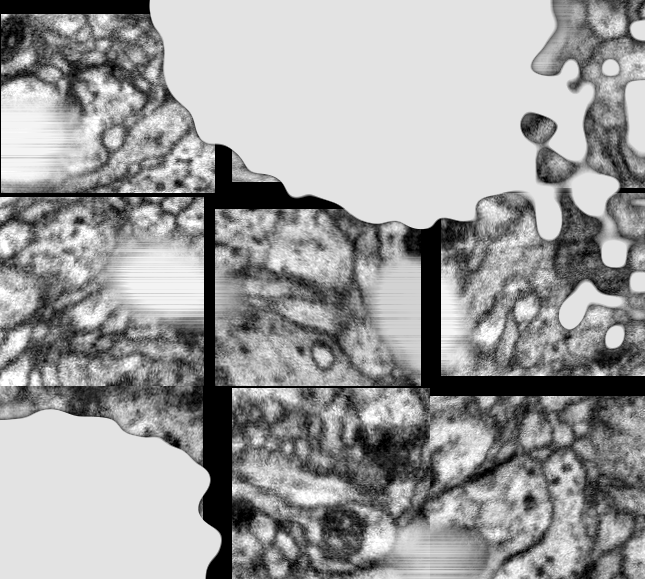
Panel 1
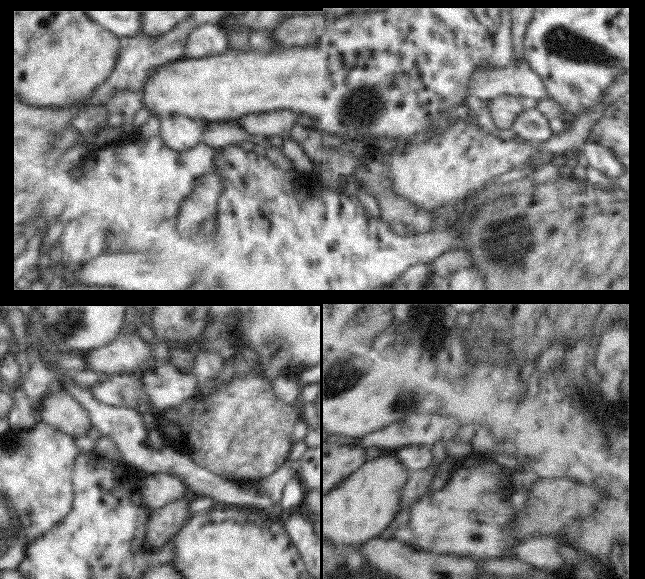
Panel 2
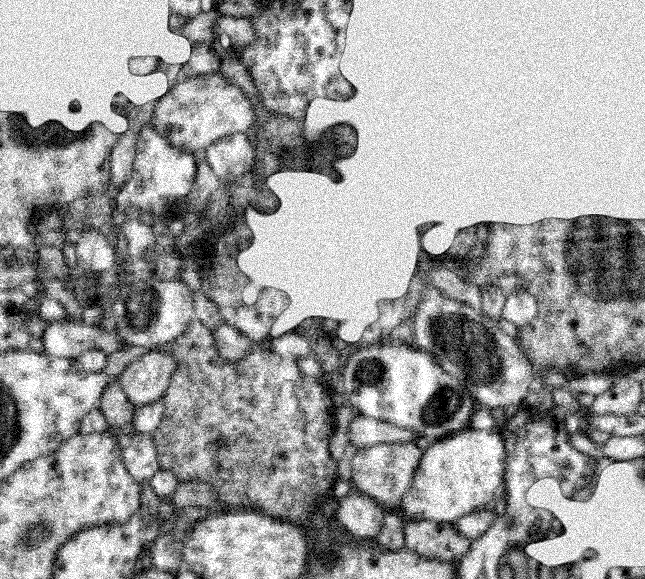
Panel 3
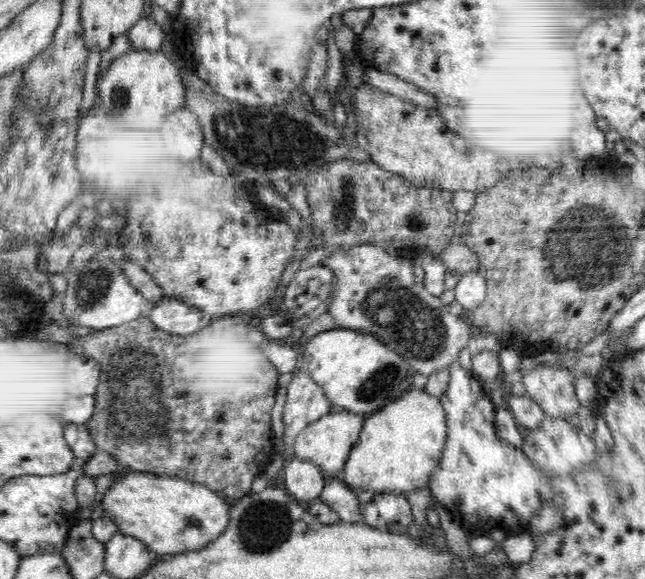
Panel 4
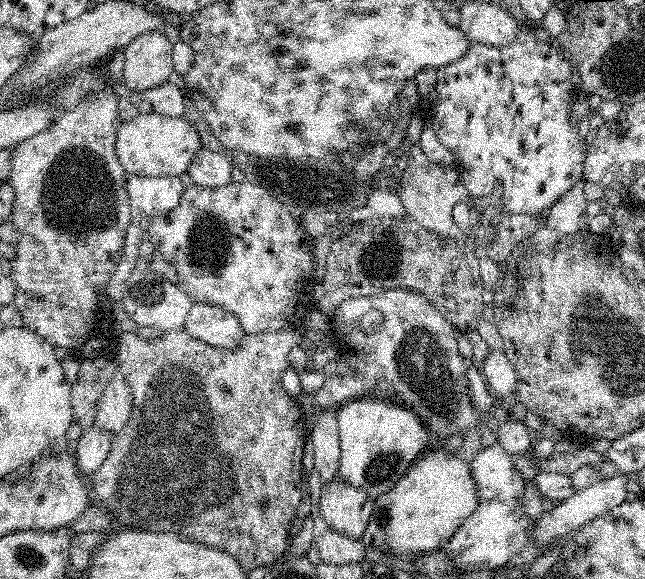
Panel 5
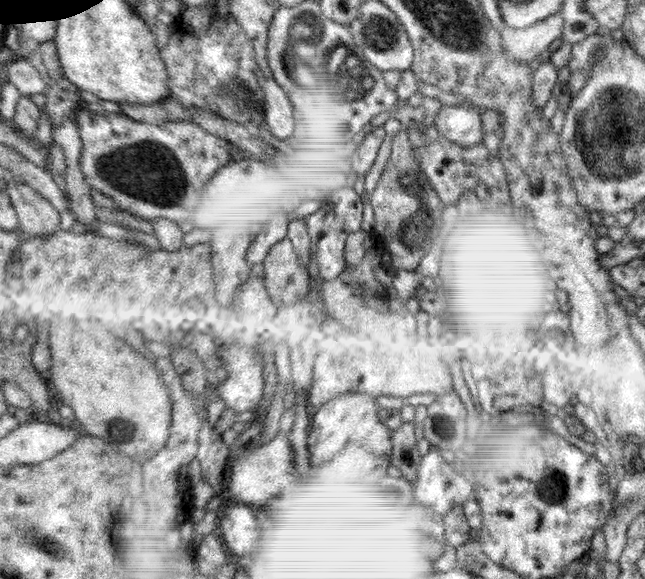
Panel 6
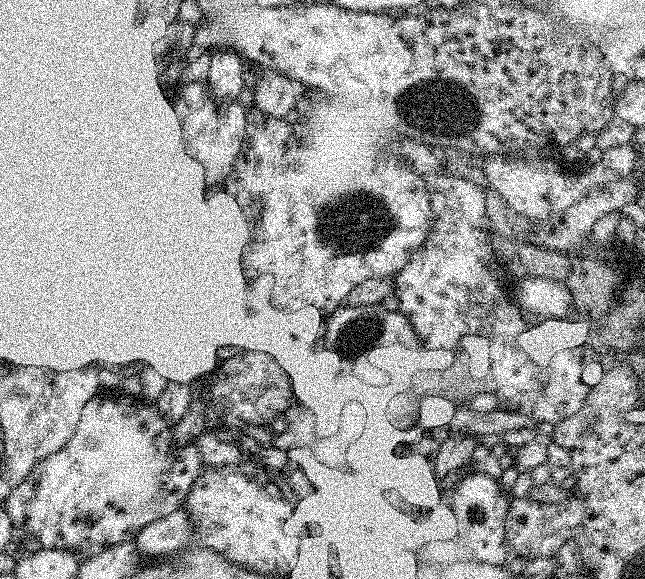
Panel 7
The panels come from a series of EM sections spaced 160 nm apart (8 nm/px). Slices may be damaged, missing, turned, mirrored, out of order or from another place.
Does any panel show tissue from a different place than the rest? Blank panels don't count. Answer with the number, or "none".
6

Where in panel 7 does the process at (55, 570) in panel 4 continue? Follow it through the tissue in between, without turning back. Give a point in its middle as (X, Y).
(50, 578)

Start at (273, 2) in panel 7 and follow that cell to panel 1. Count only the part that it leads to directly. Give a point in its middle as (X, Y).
(12, 237)

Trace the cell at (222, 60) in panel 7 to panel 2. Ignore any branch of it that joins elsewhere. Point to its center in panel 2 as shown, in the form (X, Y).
(180, 132)

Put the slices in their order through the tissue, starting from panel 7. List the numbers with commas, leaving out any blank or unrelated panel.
7, 2, 1, 3, 4, 5

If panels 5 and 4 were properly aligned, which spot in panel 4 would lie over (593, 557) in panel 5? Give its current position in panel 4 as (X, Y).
(579, 529)

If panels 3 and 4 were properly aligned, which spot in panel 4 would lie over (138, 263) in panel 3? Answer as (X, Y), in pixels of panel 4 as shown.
(81, 247)

